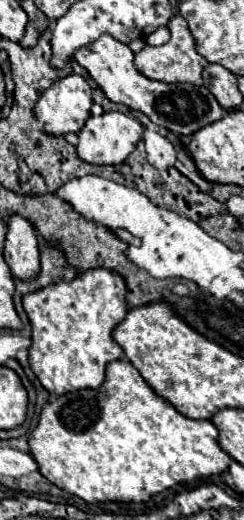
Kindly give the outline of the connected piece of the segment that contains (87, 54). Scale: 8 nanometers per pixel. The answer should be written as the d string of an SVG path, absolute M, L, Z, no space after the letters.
M103 34L97 42L93 42L87 48L81 48L75 54L75 60L91 74L91 78L99 84L99 88L105 92L105 96L111 102L125 104L129 108L141 110L145 116L149 116L151 122L177 132L177 134L193 134L199 128L221 120L225 116L225 110L219 106L215 96L205 86L193 86L193 84L165 84L165 82L153 82L147 76L143 76L135 64L133 64L133 52L127 44L121 44L119 40L111 38L109 34Z

